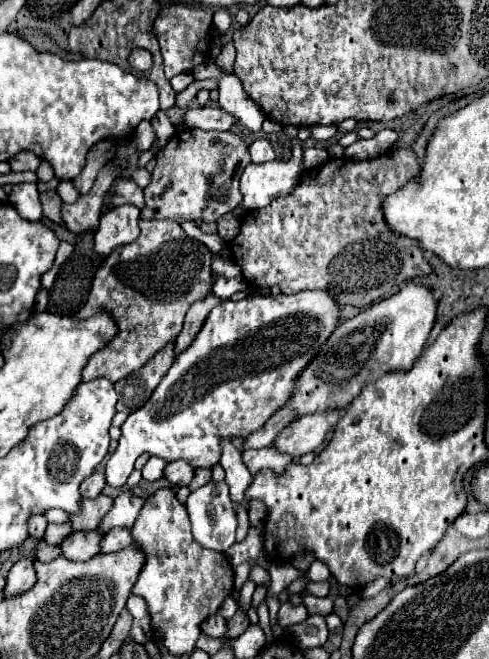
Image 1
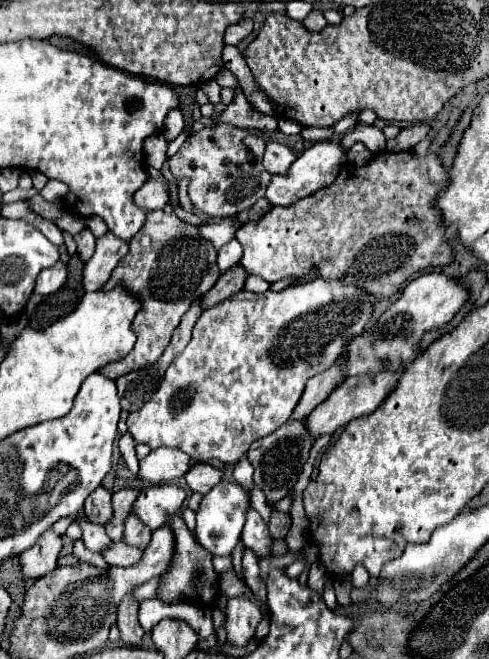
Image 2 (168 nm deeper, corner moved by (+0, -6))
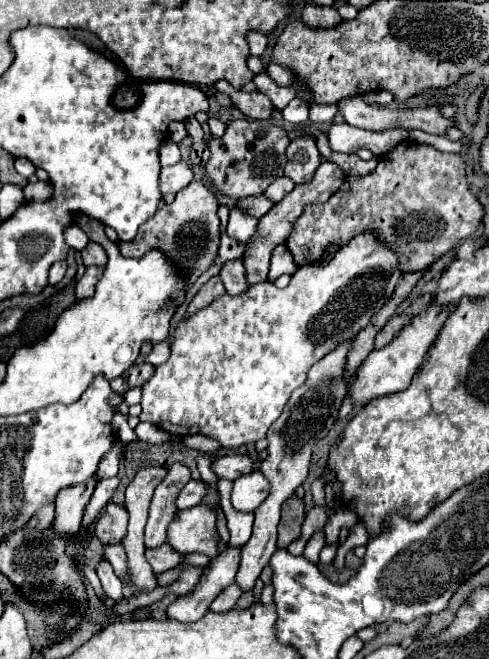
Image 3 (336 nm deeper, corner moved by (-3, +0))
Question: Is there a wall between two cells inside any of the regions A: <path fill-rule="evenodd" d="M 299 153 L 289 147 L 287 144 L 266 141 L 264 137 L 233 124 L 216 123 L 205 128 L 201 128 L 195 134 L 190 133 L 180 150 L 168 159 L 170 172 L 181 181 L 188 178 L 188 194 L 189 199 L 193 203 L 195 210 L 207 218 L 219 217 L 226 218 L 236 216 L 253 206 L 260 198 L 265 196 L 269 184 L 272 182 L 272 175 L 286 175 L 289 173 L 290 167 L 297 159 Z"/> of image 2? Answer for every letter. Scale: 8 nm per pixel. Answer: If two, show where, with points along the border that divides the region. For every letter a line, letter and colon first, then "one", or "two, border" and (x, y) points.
A: two, border (267, 142), (262, 157), (262, 165), (272, 174)

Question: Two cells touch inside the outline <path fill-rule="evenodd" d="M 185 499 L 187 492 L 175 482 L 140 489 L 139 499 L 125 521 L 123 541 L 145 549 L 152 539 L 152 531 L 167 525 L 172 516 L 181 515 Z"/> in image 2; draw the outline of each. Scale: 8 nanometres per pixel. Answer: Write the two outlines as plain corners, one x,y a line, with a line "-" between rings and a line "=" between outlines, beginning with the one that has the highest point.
175,482
153,484
140,489
131,513
155,531
167,525
172,516
181,515
185,499
187,492
=
130,513
125,521
123,541
130,544
130,546
137,546
137,548
145,549
145,547
149,545
151,539
152,530
150,527
146,526
136,515

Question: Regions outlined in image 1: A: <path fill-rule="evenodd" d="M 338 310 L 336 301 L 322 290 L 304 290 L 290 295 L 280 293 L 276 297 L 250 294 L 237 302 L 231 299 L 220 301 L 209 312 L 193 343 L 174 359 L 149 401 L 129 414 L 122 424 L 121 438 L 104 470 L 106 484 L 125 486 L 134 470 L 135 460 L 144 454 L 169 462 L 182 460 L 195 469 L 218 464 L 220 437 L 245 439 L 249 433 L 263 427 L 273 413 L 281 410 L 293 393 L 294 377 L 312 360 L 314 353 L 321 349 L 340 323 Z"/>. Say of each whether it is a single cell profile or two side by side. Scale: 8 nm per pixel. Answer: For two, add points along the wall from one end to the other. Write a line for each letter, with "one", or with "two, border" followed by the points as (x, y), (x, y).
A: one

